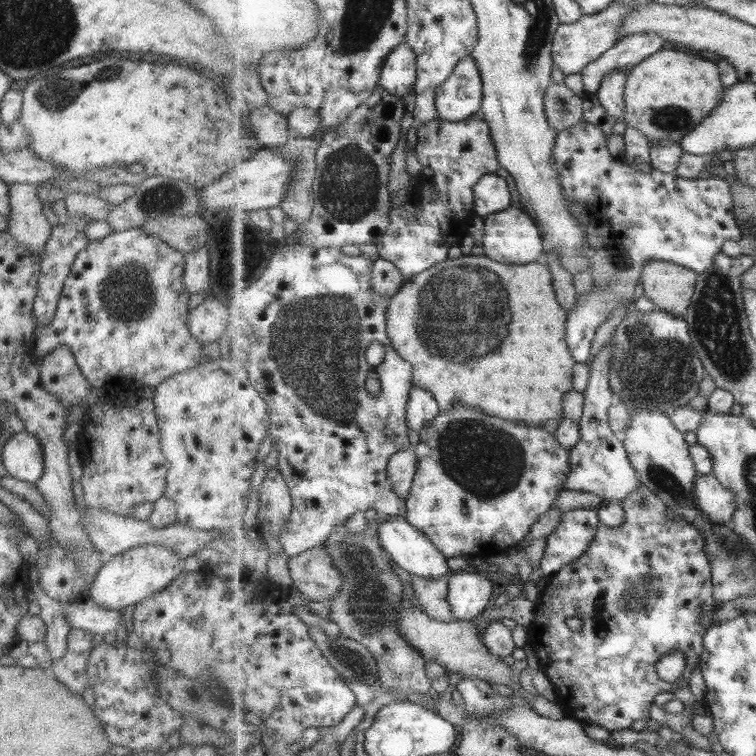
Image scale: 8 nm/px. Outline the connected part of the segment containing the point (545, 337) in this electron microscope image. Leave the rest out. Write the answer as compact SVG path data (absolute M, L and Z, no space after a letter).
M468 254L439 262L404 283L404 287L390 298L386 319L393 349L413 364L414 387L433 393L442 412L465 404L471 408L477 406L489 416L501 414L499 418L537 427L548 420L563 419L563 396L573 390L571 378L577 362L565 340L567 314L567 309L557 300L552 271L544 261L511 265L497 262L486 254Z

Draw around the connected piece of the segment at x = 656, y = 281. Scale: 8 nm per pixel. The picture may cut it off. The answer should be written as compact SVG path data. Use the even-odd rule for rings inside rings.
M650 261L641 271L639 281L641 292L653 302L655 308L685 317L695 294L697 277L699 277L698 272L689 267L673 262Z

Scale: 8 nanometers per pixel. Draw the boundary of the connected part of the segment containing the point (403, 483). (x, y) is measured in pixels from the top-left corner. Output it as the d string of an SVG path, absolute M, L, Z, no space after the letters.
M415 449L399 451L394 454L388 464L388 475L396 494L405 501L413 489L414 480L420 466Z

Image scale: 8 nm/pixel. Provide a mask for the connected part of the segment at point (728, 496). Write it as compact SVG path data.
M713 474L699 475L695 482L695 496L710 521L731 524L738 509L737 494L719 481Z

